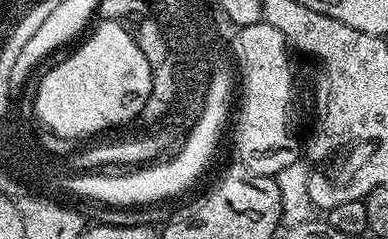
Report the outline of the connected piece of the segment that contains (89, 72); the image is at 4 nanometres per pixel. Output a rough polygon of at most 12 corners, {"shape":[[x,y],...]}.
{"shape":[[100,21],[35,90],[34,117],[74,140],[130,124],[151,65]]}

